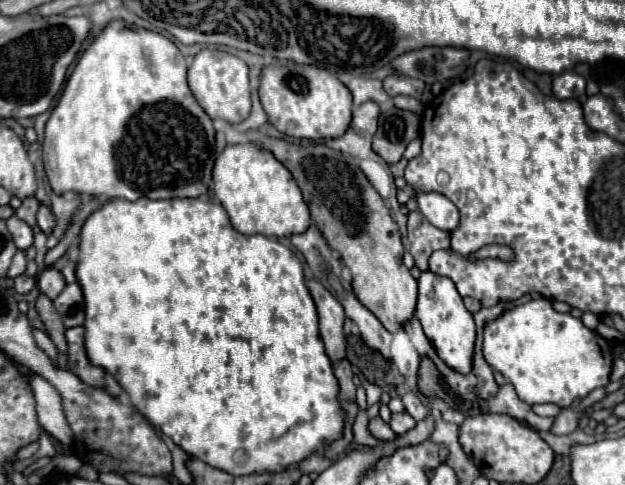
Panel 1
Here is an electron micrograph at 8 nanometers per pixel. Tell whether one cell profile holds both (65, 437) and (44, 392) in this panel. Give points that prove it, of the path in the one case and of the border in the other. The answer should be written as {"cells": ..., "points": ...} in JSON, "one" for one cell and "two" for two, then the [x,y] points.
{"cells":"one","points":[[54,415]]}

